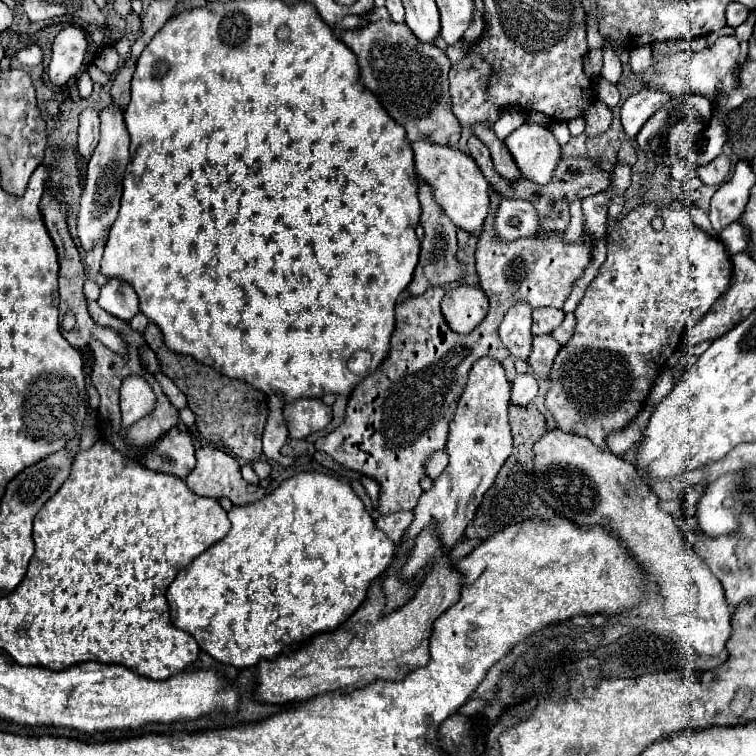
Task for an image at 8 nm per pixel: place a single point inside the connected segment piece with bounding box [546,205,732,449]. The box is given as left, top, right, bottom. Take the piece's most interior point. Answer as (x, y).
(654, 285)

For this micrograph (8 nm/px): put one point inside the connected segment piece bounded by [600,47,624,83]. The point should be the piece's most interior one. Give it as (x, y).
(612, 68)

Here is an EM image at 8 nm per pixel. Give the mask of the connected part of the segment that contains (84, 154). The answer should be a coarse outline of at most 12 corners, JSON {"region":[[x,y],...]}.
{"region":[[96,109],[80,113],[78,153],[90,159],[98,145],[100,121]]}

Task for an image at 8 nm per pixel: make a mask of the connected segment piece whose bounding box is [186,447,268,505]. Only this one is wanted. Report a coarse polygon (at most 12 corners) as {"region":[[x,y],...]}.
{"region":[[222,449],[196,451],[186,477],[202,497],[248,505],[268,491],[248,485],[238,461]]}

